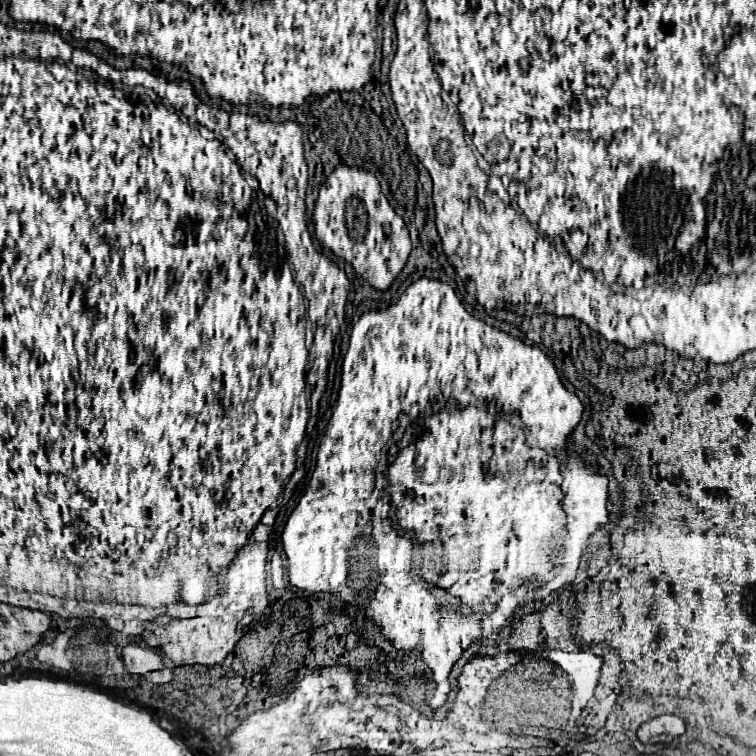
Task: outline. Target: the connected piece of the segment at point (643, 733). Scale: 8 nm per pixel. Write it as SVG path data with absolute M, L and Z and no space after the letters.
M659 715L645 721L637 729L641 743L671 743L675 737L685 733L685 723L677 715Z

